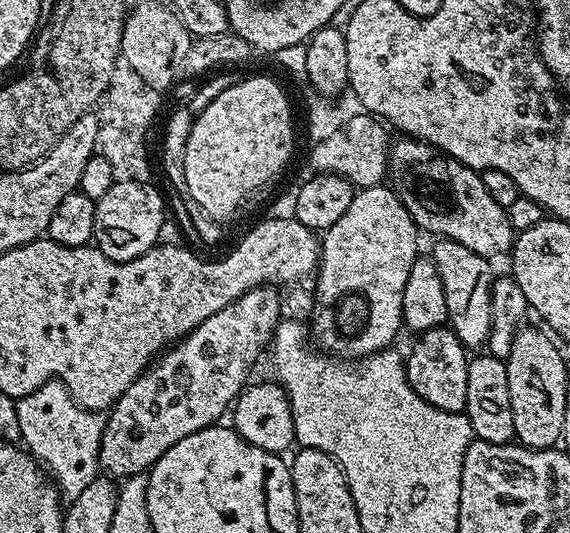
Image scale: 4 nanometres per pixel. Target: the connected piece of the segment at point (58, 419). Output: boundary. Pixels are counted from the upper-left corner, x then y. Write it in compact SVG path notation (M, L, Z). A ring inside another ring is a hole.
M58 379L47 381L37 391L20 398L16 405L18 407L20 440L24 443L27 451L46 469L52 482L60 491L60 498L67 503L75 501L78 495L81 495L81 492L89 487L92 479L98 476L100 442L104 433L106 418L100 412L81 408L73 400L71 392Z

